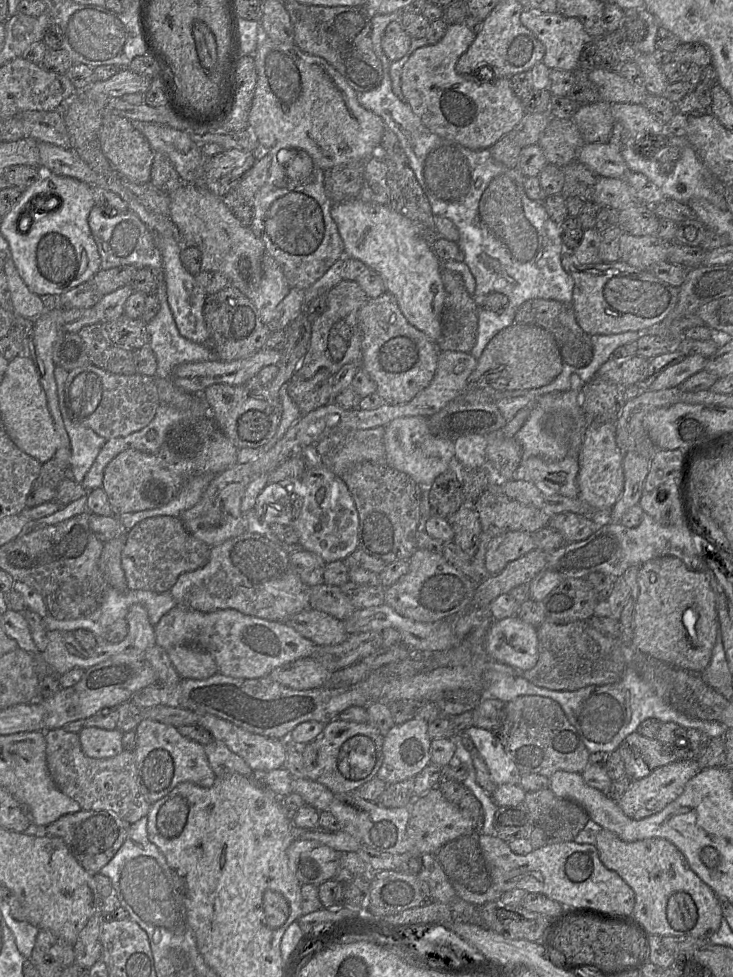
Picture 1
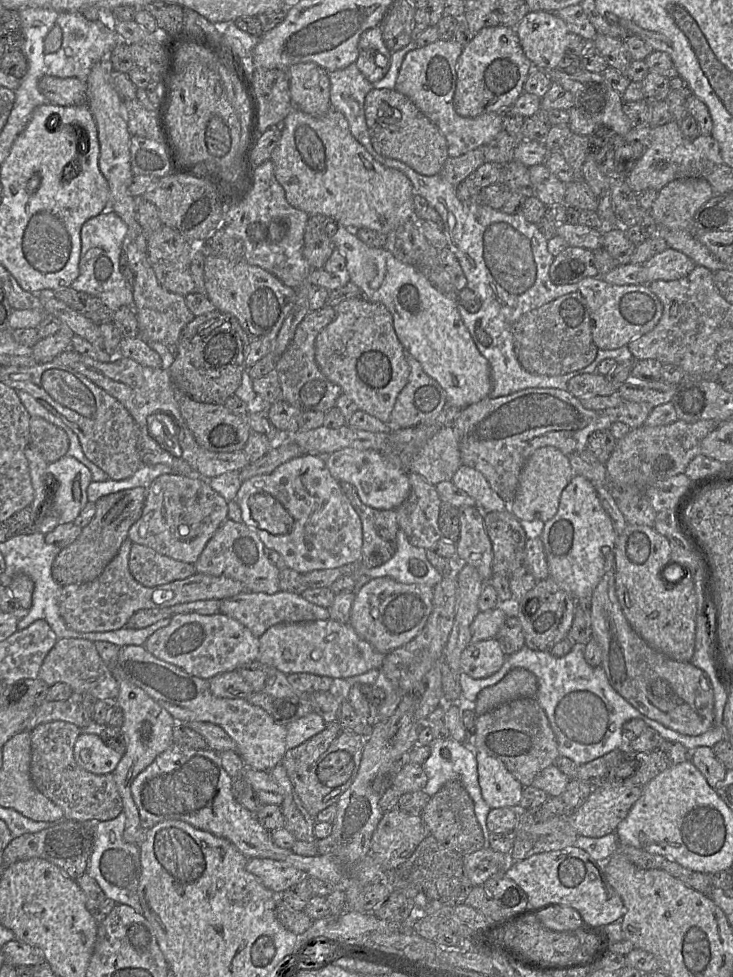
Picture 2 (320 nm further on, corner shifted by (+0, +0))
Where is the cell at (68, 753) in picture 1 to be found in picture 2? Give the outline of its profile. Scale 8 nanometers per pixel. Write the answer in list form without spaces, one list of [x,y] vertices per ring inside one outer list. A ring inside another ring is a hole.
[[[47,722],[36,726],[31,733],[30,774],[35,787],[64,813],[64,819],[76,822],[103,822],[115,819],[123,811],[123,803],[113,772],[96,775],[79,766],[74,758],[74,745],[81,734],[77,726]]]

